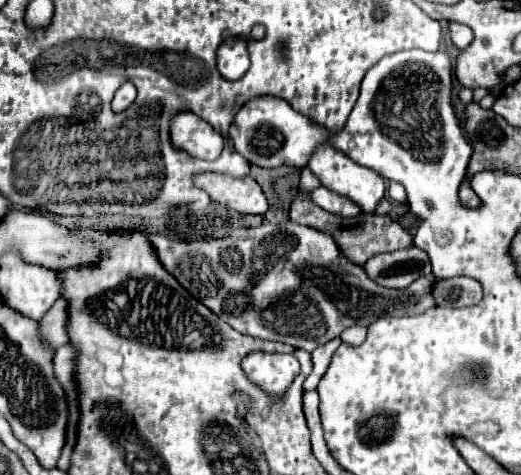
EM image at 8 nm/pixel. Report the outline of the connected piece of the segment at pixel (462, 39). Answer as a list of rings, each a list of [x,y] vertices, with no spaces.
[[[451,22],[449,24],[449,32],[451,32],[451,40],[455,42],[455,46],[457,48],[467,48],[469,44],[471,44],[471,40],[473,40],[473,32],[471,32],[471,28],[469,26],[465,26],[465,24],[455,24],[455,22]]]

